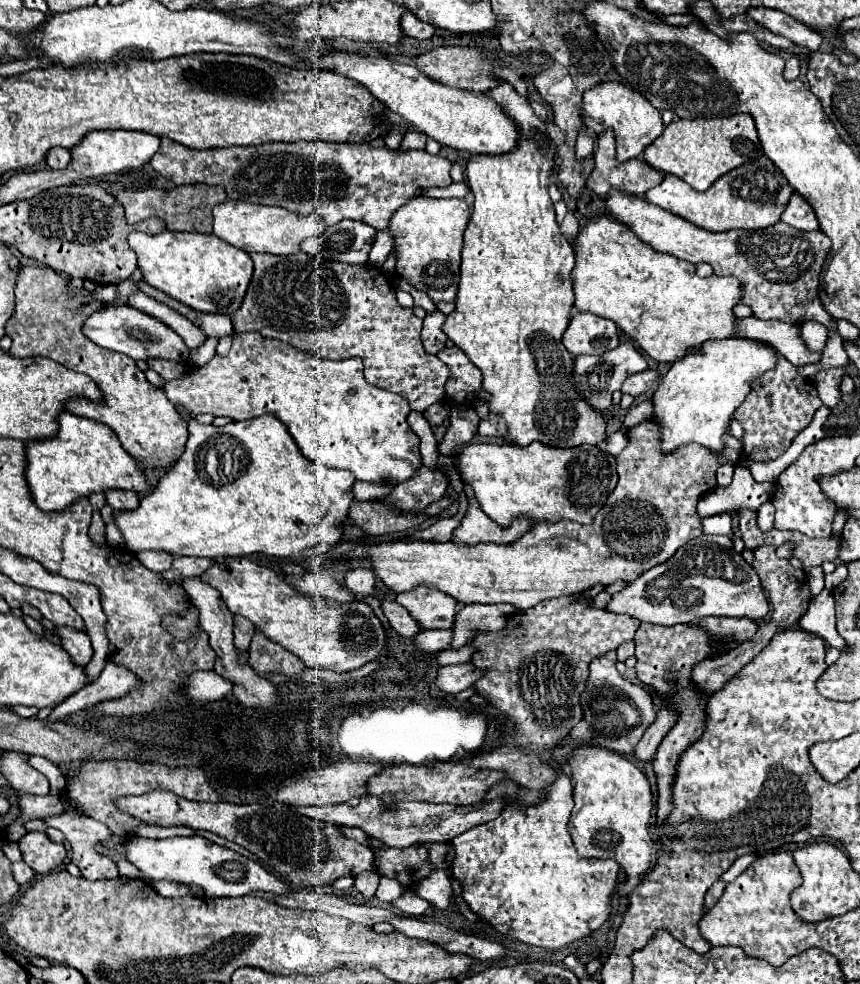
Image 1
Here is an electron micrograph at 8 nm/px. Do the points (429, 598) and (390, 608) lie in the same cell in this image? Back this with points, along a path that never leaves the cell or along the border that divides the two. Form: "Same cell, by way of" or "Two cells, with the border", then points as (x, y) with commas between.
Two cells, with the border (393, 598), (408, 610), (408, 613), (420, 625), (421, 629)

